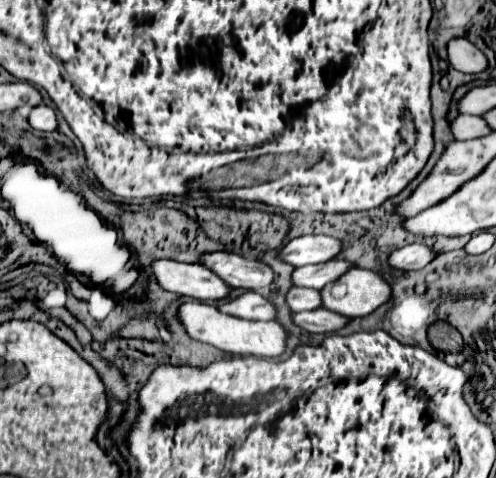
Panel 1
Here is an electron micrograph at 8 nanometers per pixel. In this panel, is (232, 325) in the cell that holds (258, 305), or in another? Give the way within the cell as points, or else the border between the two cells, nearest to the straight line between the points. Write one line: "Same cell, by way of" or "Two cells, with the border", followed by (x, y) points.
Two cells, with the border (217, 306), (222, 312), (225, 312), (226, 314), (232, 316), (238, 316), (238, 318), (245, 318), (246, 320), (253, 321), (277, 321)

